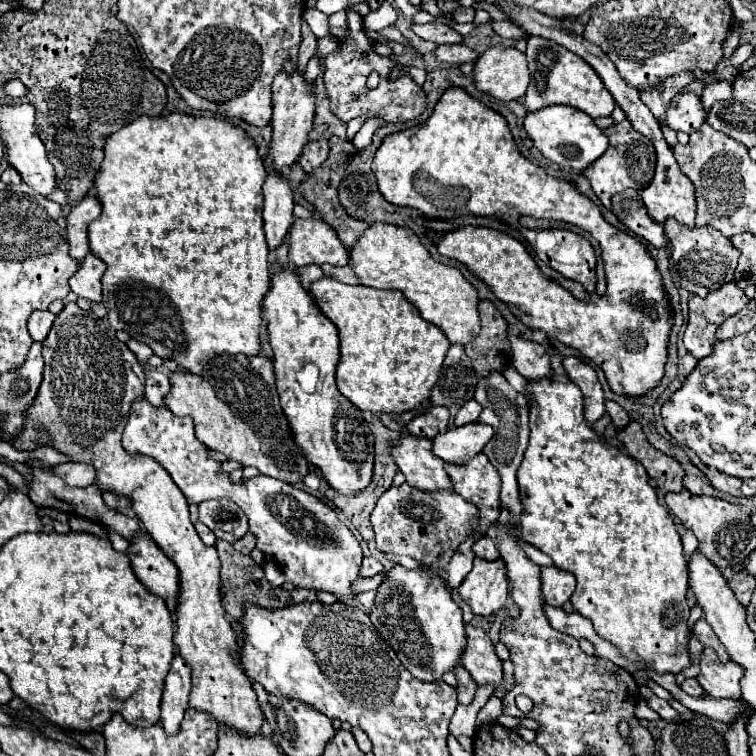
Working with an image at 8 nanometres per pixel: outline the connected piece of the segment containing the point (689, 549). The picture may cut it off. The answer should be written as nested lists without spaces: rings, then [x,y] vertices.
[[[678,524],[678,532],[680,532],[682,544],[684,544],[684,554],[690,556],[690,554],[698,548],[698,540],[696,540],[696,536],[692,534],[692,530],[688,530],[688,528],[682,526],[682,524]]]

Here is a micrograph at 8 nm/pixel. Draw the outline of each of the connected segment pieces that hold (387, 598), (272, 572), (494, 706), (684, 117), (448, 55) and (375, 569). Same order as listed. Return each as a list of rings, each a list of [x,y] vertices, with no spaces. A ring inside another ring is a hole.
[[[396,564],[386,572],[384,582],[376,592],[370,620],[392,646],[404,668],[420,682],[438,682],[462,662],[462,652],[466,650],[462,610],[450,598],[450,592],[436,570],[406,570]]]
[[[264,560],[264,572],[266,572],[266,578],[272,586],[280,586],[284,582],[284,574],[282,574],[282,570],[276,562],[266,562]]]
[[[494,694],[490,696],[490,700],[484,704],[484,708],[478,712],[478,718],[476,718],[476,730],[484,724],[492,724],[498,716],[502,714],[502,702],[500,698],[496,698]]]
[[[680,94],[666,112],[668,126],[676,132],[694,132],[704,122],[704,110],[696,94]]]
[[[442,44],[434,50],[434,56],[440,62],[448,62],[448,64],[462,64],[462,62],[474,62],[478,58],[478,54],[474,50],[470,50],[464,44]]]
[[[372,556],[364,558],[364,562],[362,562],[362,576],[374,576],[374,574],[378,574],[382,570],[384,568],[382,568],[382,562],[380,560],[376,560]]]

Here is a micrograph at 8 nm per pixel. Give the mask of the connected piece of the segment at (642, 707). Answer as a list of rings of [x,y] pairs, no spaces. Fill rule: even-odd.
[[[638,702],[638,706],[636,706],[636,714],[638,714],[640,720],[642,720],[642,718],[648,718],[648,720],[652,720],[652,722],[658,722],[658,720],[660,720],[660,714],[654,712],[646,702]]]

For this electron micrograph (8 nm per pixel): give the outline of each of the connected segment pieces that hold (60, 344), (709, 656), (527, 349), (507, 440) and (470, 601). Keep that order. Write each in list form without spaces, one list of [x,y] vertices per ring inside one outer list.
[[[76,302],[64,306],[64,310],[56,316],[52,330],[44,340],[44,380],[34,402],[28,406],[26,426],[16,434],[14,442],[10,442],[18,450],[36,450],[40,448],[40,434],[42,426],[44,432],[54,440],[50,442],[52,448],[66,454],[74,462],[92,464],[96,468],[94,486],[102,492],[116,492],[120,496],[130,498],[130,508],[134,510],[136,518],[144,524],[146,532],[152,540],[162,548],[162,552],[178,566],[180,582],[182,582],[182,598],[178,604],[176,614],[176,634],[174,644],[180,650],[180,656],[192,668],[192,692],[190,692],[190,708],[198,712],[206,712],[212,716],[220,726],[232,728],[246,736],[256,736],[262,726],[262,710],[256,700],[256,692],[252,690],[252,682],[244,674],[240,660],[238,660],[238,644],[236,634],[226,620],[224,606],[220,602],[220,560],[218,552],[212,546],[206,546],[194,524],[190,522],[188,502],[186,496],[178,490],[170,474],[158,464],[154,458],[146,458],[146,454],[130,454],[122,446],[122,432],[128,422],[128,414],[132,410],[132,402],[144,398],[144,368],[140,366],[138,358],[130,352],[130,348],[116,338],[116,332],[108,322],[102,322],[92,310],[82,310]]]
[[[704,648],[700,656],[700,674],[696,680],[702,684],[706,694],[712,698],[742,698],[740,690],[740,678],[744,676],[744,668],[730,662],[720,662],[720,658],[714,654],[714,650]]]
[[[510,336],[510,344],[512,344],[512,366],[526,380],[552,378],[550,356],[546,354],[544,346],[518,336]]]
[[[490,374],[490,378],[482,378],[476,386],[474,398],[476,398],[476,402],[482,404],[482,414],[480,414],[478,422],[490,424],[494,428],[494,438],[484,446],[484,454],[490,458],[490,462],[496,466],[496,470],[500,472],[500,478],[502,478],[500,506],[510,512],[510,518],[518,526],[520,516],[524,512],[524,504],[522,504],[522,496],[518,490],[518,482],[516,482],[516,470],[524,458],[524,450],[526,450],[528,436],[530,436],[528,402],[520,392],[516,392],[506,382],[506,378],[502,374]]]
[[[476,558],[472,572],[464,578],[458,594],[478,616],[490,616],[502,610],[510,596],[504,560],[498,558],[494,562],[486,562]]]

